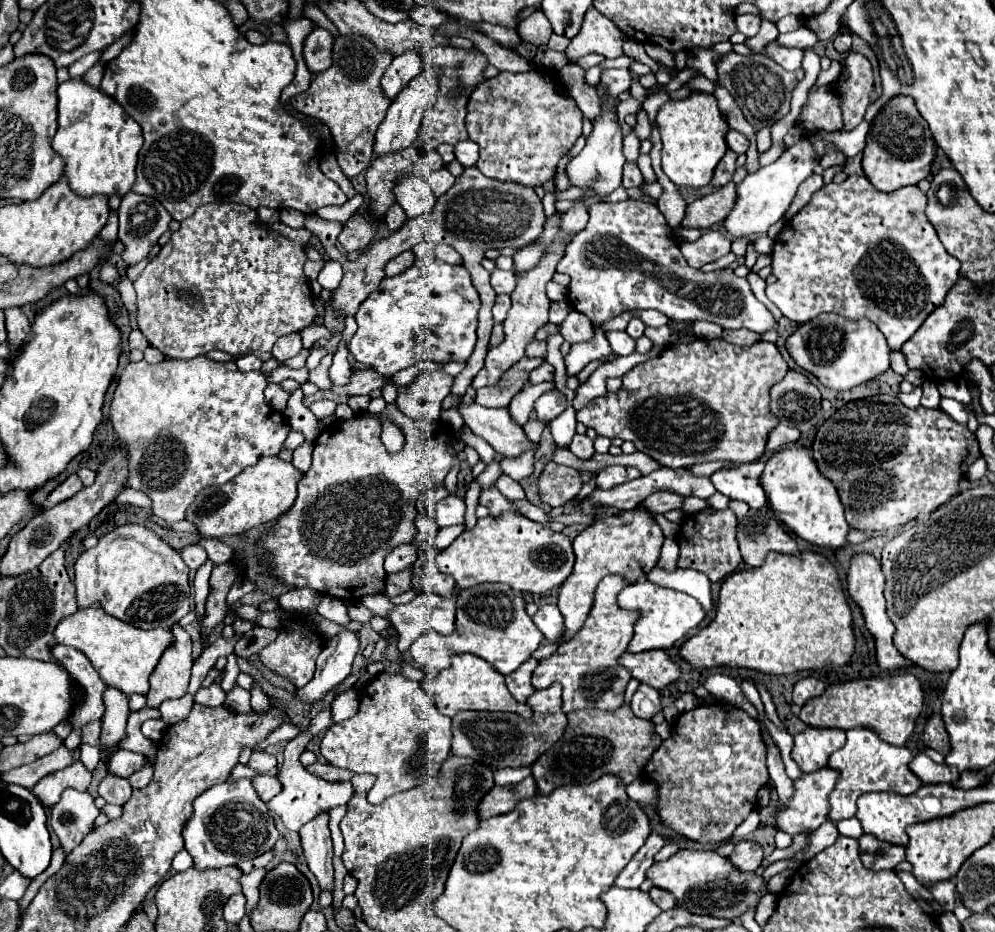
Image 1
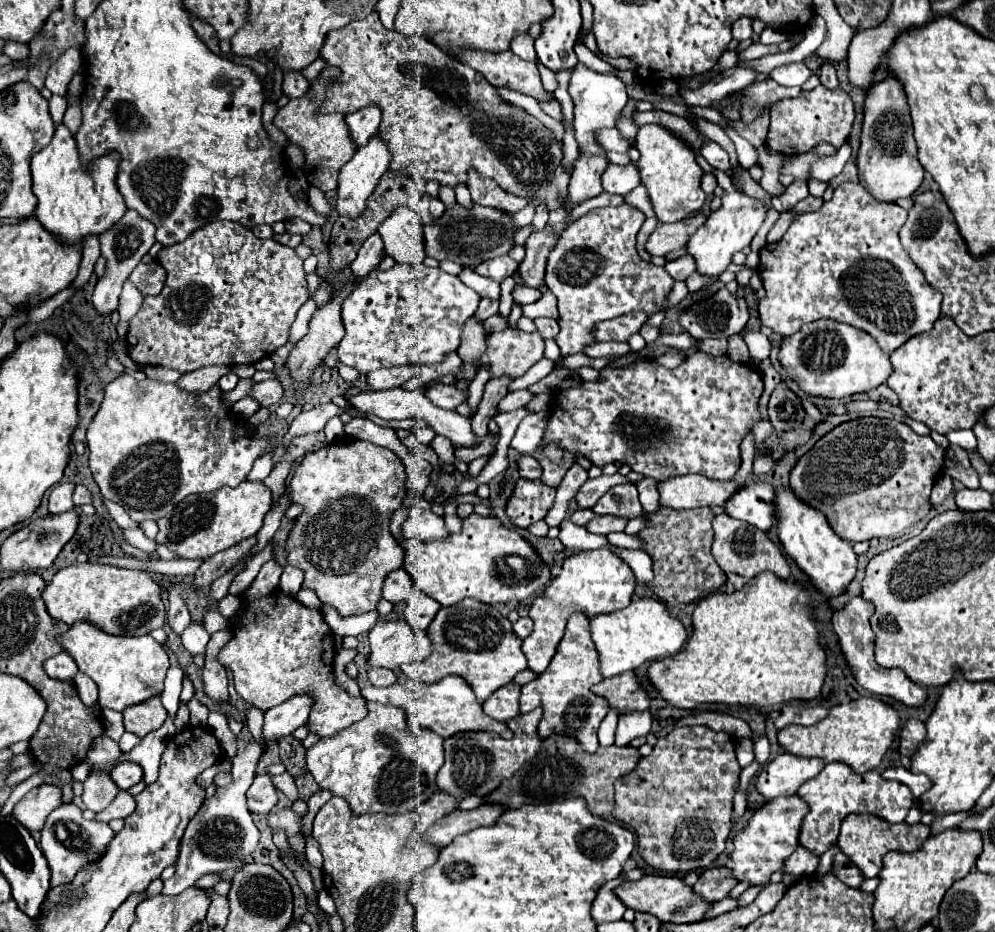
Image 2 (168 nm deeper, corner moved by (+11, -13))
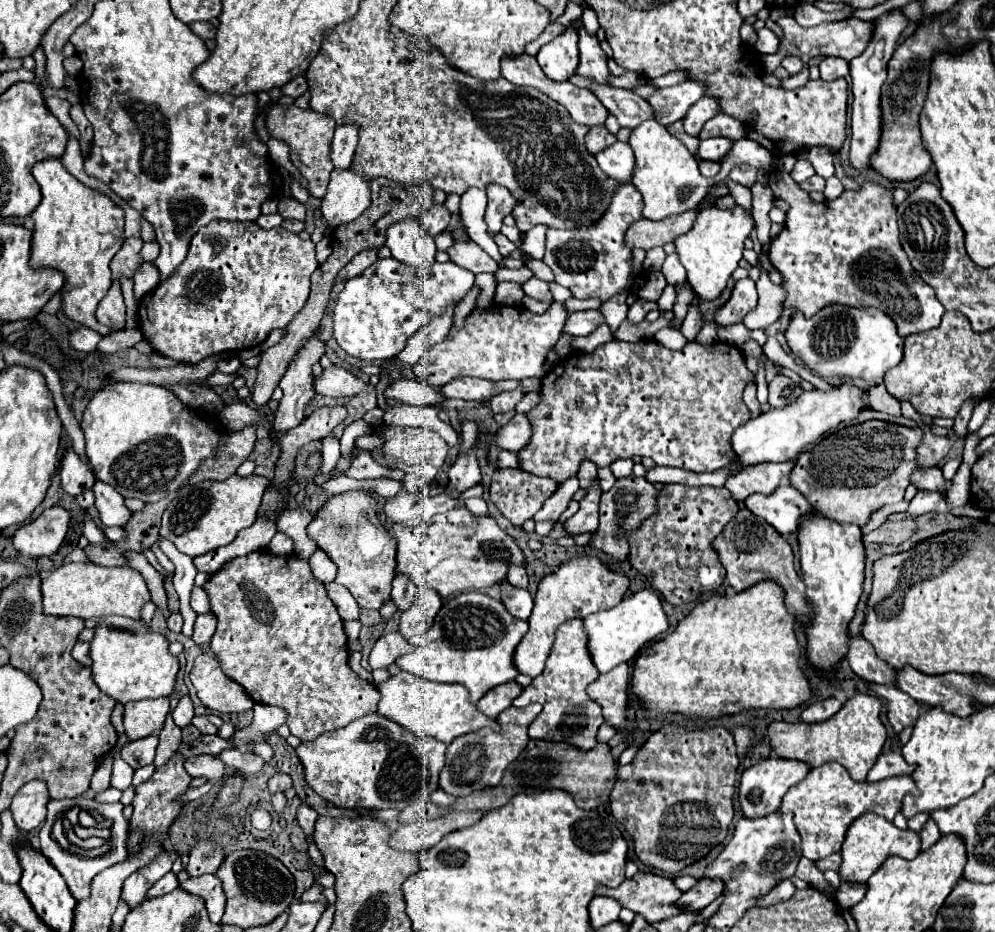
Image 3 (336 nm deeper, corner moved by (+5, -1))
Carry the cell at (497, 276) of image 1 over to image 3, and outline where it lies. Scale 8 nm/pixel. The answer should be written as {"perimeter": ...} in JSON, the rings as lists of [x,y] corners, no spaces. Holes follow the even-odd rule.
{"perimeter":[[[454,241],[446,253],[450,255],[450,261],[454,261],[456,265],[460,265],[462,269],[472,271],[474,275],[490,271],[496,273],[498,271],[498,263],[488,257],[488,253],[484,253],[474,241]]]}

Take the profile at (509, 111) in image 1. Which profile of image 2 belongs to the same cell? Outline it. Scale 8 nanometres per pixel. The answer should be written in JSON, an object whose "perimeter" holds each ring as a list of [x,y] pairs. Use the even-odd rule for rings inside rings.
{"perimeter":[[[470,169],[470,173],[468,173],[468,189],[470,189],[474,203],[498,207],[508,213],[516,213],[528,205],[526,197],[506,193],[494,179],[478,177],[476,169]]]}

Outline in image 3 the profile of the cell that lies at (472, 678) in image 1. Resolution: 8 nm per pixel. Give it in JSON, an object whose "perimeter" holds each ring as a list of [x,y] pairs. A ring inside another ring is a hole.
{"perimeter":[[[400,671],[392,675],[388,681],[380,683],[378,691],[382,695],[378,703],[378,715],[392,719],[404,729],[416,733],[418,737],[432,737],[448,745],[452,743],[454,737],[478,731],[482,727],[490,727],[494,731],[500,729],[496,719],[488,719],[476,709],[474,703],[468,701],[468,689],[464,689],[464,685],[432,683],[432,681],[414,677],[412,673]]]}

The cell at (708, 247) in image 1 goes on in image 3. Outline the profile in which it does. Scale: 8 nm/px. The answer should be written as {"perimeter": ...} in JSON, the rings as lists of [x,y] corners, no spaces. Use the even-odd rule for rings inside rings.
{"perimeter":[[[672,253],[672,255],[668,255],[668,257],[664,259],[662,273],[664,273],[668,285],[678,285],[678,283],[684,283],[684,281],[686,281],[686,269],[684,269],[682,263],[678,261],[676,253]]]}

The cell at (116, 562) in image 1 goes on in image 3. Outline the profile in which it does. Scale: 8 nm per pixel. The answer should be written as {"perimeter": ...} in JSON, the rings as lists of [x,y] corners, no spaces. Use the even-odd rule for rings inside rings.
{"perimeter":[[[90,561],[68,563],[42,577],[42,611],[52,617],[102,617],[118,615],[128,619],[140,617],[140,607],[150,601],[148,587],[132,567],[100,567]]]}

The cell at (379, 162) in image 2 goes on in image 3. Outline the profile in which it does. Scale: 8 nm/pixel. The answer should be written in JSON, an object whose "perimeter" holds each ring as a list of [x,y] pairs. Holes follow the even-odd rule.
{"perimeter":[[[352,169],[332,171],[320,207],[328,229],[336,229],[338,225],[350,223],[364,209],[368,209],[368,199],[370,199],[368,185],[370,183],[358,173],[352,173]]]}

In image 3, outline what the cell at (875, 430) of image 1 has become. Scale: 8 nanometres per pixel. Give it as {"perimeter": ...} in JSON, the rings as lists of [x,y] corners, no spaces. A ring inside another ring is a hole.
{"perimeter":[[[884,421],[850,425],[836,433],[830,433],[810,451],[804,451],[798,457],[794,471],[790,473],[790,483],[810,501],[814,511],[826,519],[862,527],[878,507],[902,501],[910,473],[918,467],[916,447],[920,441],[922,431],[918,427],[908,429]],[[856,459],[860,461],[856,463]]]}

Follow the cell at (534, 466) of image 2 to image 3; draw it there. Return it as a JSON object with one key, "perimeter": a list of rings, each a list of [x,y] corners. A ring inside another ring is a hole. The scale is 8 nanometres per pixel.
{"perimeter":[[[502,451],[500,455],[498,455],[498,465],[496,465],[498,469],[508,469],[508,467],[518,467],[518,457],[516,457],[516,453],[510,453],[510,451]]]}

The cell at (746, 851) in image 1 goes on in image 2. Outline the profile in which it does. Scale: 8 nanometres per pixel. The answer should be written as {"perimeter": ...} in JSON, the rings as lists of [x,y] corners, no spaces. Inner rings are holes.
{"perimeter":[[[712,867],[712,869],[702,871],[700,879],[694,883],[694,891],[700,893],[706,901],[720,901],[728,897],[728,893],[732,891],[736,883],[738,881],[730,877],[728,867]]]}

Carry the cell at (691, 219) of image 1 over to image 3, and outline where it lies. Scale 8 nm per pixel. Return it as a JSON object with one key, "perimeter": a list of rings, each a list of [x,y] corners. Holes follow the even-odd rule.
{"perimeter":[[[688,211],[678,217],[668,217],[664,221],[640,219],[628,227],[624,245],[628,245],[630,249],[644,249],[644,251],[652,247],[662,247],[674,241],[678,235],[690,231],[696,215],[698,215],[696,211]]]}

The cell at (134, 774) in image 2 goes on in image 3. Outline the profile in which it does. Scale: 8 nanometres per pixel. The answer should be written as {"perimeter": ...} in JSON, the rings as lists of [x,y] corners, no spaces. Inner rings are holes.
{"perimeter":[[[150,735],[150,737],[144,737],[144,739],[130,741],[128,745],[122,747],[122,759],[132,769],[140,769],[140,767],[150,765],[154,761],[156,747],[158,747],[158,735]]]}

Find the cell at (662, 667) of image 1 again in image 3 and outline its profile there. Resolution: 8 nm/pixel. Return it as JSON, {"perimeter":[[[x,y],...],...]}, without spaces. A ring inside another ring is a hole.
{"perimeter":[[[622,663],[616,669],[600,675],[586,689],[588,697],[600,703],[604,719],[612,727],[622,727],[626,721],[624,715],[626,715],[626,703],[628,703],[628,683],[630,683],[628,665]]]}

